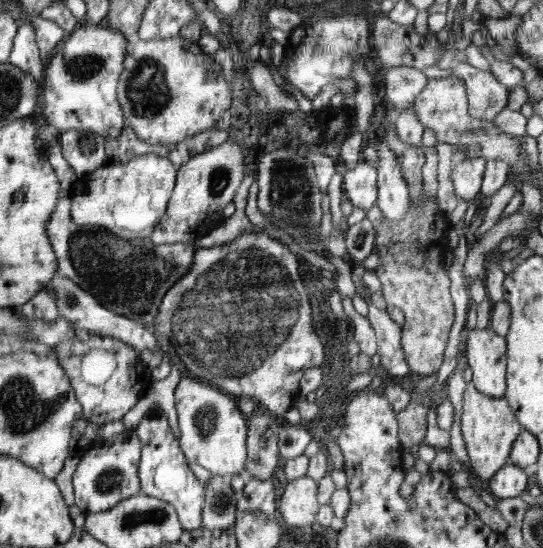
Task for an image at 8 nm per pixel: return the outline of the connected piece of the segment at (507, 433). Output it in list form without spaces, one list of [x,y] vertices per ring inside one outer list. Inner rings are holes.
[[[473,382],[466,384],[460,429],[474,475],[480,480],[487,482],[498,469],[509,463],[512,444],[523,431],[516,418],[506,398],[496,399],[484,395],[475,388]]]

